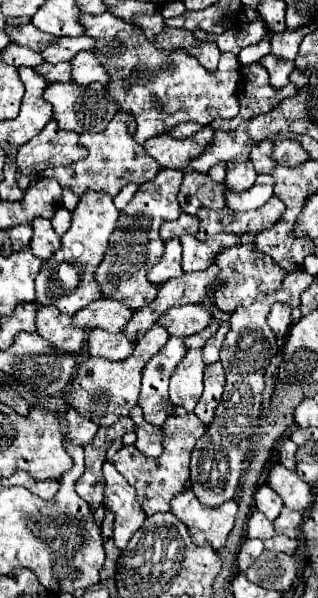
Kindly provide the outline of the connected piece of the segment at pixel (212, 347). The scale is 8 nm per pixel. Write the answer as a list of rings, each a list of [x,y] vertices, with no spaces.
[[[221,322],[219,330],[203,346],[203,360],[205,360],[205,364],[213,364],[213,362],[219,360],[219,352],[221,352],[223,340],[225,340],[225,332],[229,332],[229,322]]]

